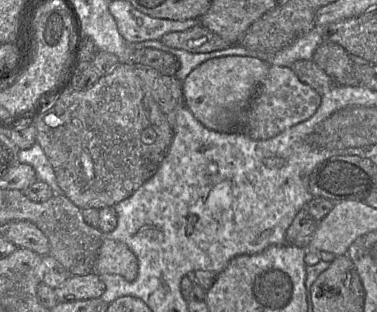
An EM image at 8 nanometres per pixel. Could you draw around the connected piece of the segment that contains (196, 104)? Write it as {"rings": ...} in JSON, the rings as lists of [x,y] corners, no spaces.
{"rings":[[[223,56],[204,61],[182,81],[184,105],[206,128],[220,133],[239,131],[239,115],[267,77],[269,64],[255,57]]]}

